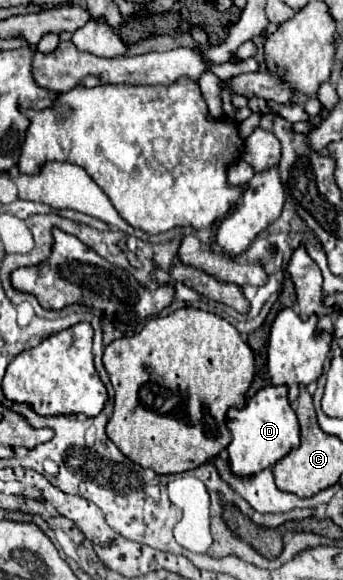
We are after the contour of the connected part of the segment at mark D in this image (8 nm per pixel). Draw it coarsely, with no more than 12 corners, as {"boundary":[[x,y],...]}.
{"boundary":[[287,386],[229,410],[229,470],[255,476],[299,444]]}

